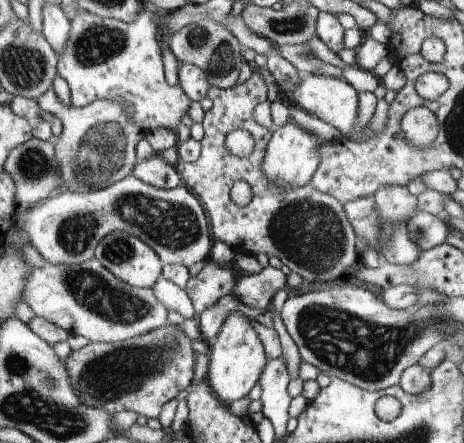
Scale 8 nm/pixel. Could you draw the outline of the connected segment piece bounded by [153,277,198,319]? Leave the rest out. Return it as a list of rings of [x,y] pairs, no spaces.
[[[162,277],[153,290],[157,300],[169,311],[177,312],[185,319],[198,319],[189,294],[175,282]]]

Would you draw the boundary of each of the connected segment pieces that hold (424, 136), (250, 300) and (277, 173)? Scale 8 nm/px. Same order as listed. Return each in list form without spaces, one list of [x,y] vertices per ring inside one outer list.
[[[425,107],[413,108],[403,118],[401,129],[405,140],[416,149],[428,148],[439,132],[439,122]]]
[[[265,265],[265,270],[255,275],[241,274],[234,288],[233,300],[250,308],[269,308],[271,299],[280,287],[288,283],[281,270]]]
[[[293,121],[287,122],[285,126],[273,132],[264,158],[265,174],[269,176],[269,180],[273,180],[273,184],[281,188],[305,186],[305,184],[312,183],[313,176],[321,164],[321,143],[314,133],[301,128]]]

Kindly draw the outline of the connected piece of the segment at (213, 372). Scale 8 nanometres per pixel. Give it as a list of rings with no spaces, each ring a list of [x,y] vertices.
[[[235,310],[224,323],[220,336],[210,347],[208,373],[205,380],[213,388],[219,402],[230,407],[237,400],[245,399],[245,396],[248,396],[249,392],[257,386],[257,382],[267,366],[265,348],[261,344],[261,338],[259,338],[253,322],[243,312]]]

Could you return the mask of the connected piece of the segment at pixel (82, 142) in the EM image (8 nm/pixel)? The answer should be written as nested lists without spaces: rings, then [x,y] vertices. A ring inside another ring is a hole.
[[[51,87],[49,88],[49,90],[47,90],[47,92],[45,92],[45,94],[42,94],[41,96],[39,96],[36,102],[37,104],[39,104],[39,108],[41,108],[42,112],[47,112],[55,116],[55,118],[57,118],[60,121],[62,126],[61,134],[59,135],[59,137],[57,137],[53,141],[55,146],[55,160],[57,160],[57,166],[59,166],[58,174],[61,176],[62,180],[65,181],[65,184],[63,184],[62,188],[59,189],[58,191],[64,191],[65,189],[66,190],[81,190],[82,193],[87,193],[88,192],[87,186],[96,184],[96,188],[98,189],[97,184],[100,184],[102,186],[111,185],[111,184],[114,184],[115,182],[120,182],[121,180],[123,180],[123,178],[127,178],[127,176],[132,175],[133,168],[136,168],[138,164],[137,152],[135,152],[135,148],[137,148],[137,144],[139,144],[141,140],[143,140],[144,138],[147,138],[147,132],[143,130],[143,128],[139,128],[139,124],[137,124],[137,122],[133,120],[132,110],[128,110],[128,107],[125,106],[125,104],[123,104],[123,100],[104,99],[104,100],[97,100],[96,102],[93,102],[93,104],[89,104],[88,106],[84,106],[81,108],[72,107],[72,106],[67,107],[63,105],[63,102],[61,102],[61,100],[59,100],[57,96],[55,96],[55,92],[53,92],[53,88]]]

